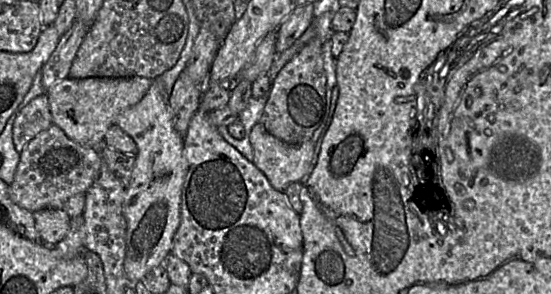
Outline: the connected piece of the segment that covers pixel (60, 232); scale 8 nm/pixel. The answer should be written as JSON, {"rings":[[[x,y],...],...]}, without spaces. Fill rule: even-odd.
{"rings":[[[42,209],[33,212],[35,227],[43,243],[55,246],[68,235],[71,218],[61,209]]]}

